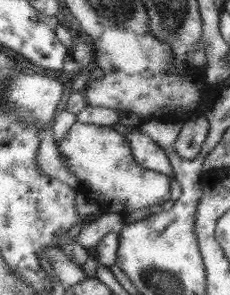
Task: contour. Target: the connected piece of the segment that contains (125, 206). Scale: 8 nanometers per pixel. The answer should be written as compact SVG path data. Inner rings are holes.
M74 123L58 144L69 163L69 171L79 180L79 191L97 201L102 212L128 214L137 208L163 205L170 198L170 180L155 170L138 166L129 141L113 127Z

